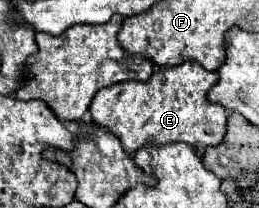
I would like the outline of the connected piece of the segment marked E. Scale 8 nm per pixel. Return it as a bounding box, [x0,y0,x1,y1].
[90,63,228,157]

